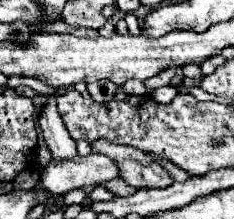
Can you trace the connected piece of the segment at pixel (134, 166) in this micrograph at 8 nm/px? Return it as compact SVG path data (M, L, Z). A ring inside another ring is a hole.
M109 140L91 142L91 154L105 154L121 168L121 178L135 188L167 188L173 178L145 152Z

